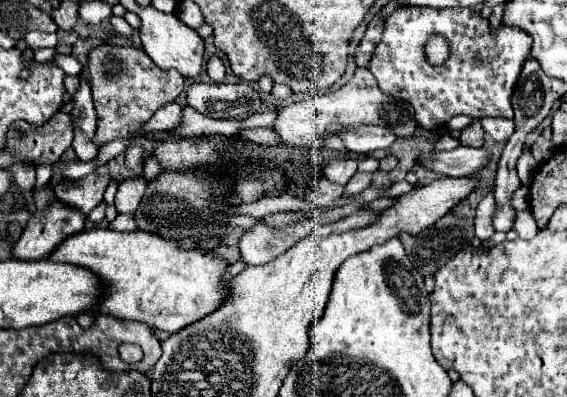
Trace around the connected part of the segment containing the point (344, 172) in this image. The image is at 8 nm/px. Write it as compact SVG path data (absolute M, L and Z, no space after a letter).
M330 159L324 167L324 177L334 181L334 183L340 183L340 185L346 185L350 181L350 177L356 173L356 161L350 161L350 159Z

